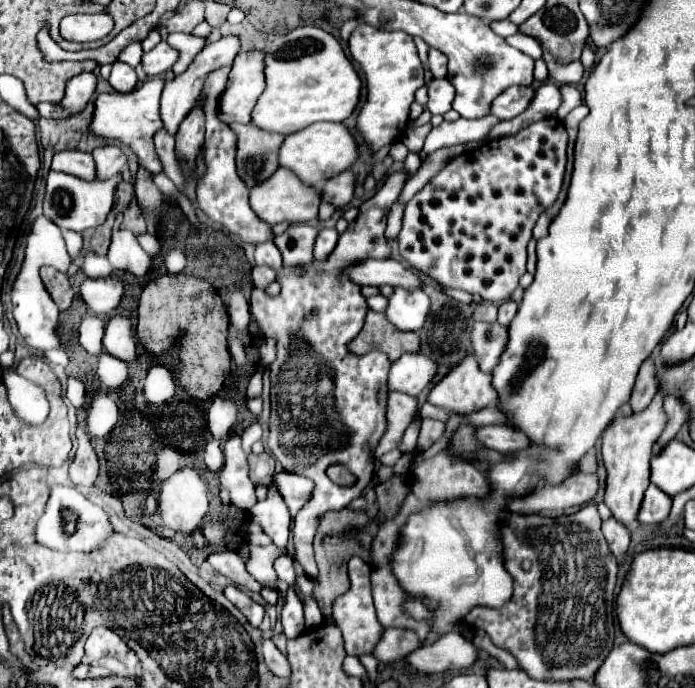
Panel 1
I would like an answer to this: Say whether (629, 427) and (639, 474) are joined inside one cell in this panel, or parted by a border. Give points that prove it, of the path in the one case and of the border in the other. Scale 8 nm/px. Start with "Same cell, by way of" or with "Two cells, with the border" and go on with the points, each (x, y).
Same cell, by way of (640, 449)

